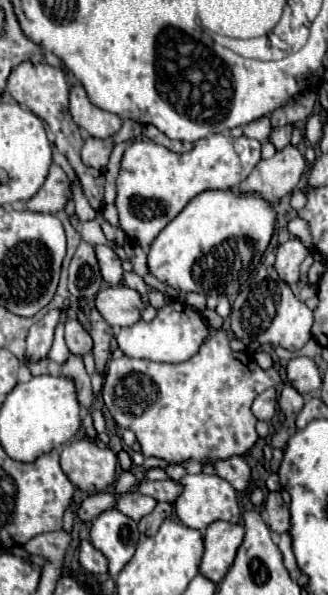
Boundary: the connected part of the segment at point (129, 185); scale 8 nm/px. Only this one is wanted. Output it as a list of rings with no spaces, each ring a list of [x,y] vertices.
[[[209,135],[205,139],[199,139],[195,143],[195,147],[189,153],[171,153],[169,149],[165,149],[163,145],[151,143],[149,139],[145,141],[135,141],[133,145],[129,145],[123,153],[121,159],[121,169],[117,175],[117,199],[115,199],[115,207],[119,211],[119,223],[121,229],[127,233],[129,241],[135,241],[141,247],[149,247],[153,243],[153,239],[161,233],[161,229],[177,215],[183,211],[183,207],[197,197],[203,191],[235,191],[243,179],[247,179],[247,175],[255,169],[255,165],[261,159],[261,143],[249,137],[231,137],[231,135]]]

